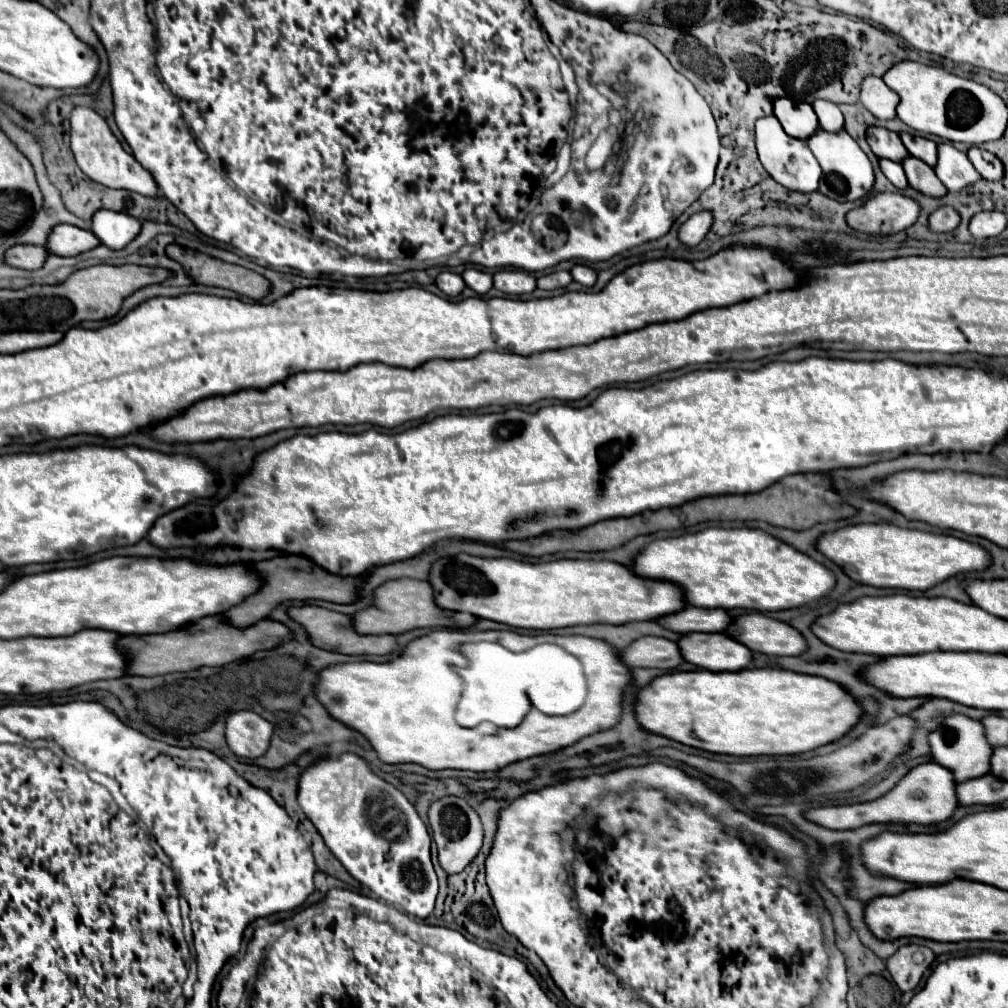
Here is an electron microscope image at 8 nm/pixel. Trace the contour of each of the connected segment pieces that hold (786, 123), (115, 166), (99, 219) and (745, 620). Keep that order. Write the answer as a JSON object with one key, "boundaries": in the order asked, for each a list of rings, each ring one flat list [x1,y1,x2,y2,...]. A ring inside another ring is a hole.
{"boundaries":[[[777,98,773,102,773,114,781,122,783,130,793,138,807,140,819,128,817,114,807,102,793,102,789,98]],[[75,106,71,112,71,150,79,168,95,182,101,182,109,188,125,188,131,192,139,192,143,196,157,196,159,188,153,176,131,156,123,150,121,142,113,136,107,122,89,106]],[[101,210,93,216,93,234,99,236,99,240,113,248,123,250,131,240,135,240,141,232,141,222,133,216,125,216,123,212,109,212]],[[741,614,725,630,725,634,751,652,761,652,767,656,797,656,805,648,801,634,779,620,767,618,763,614]]]}

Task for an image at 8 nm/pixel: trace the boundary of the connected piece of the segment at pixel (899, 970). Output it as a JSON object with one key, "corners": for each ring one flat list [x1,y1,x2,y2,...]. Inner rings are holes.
{"corners":[[909,944,899,948,889,960,887,960,887,970,897,984,901,992,913,990,923,972,929,968,929,964,935,960,935,954,927,946,917,946]]}

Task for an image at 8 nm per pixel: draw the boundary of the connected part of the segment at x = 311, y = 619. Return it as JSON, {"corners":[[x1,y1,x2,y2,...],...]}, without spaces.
{"corners":[[293,606,287,610,289,618,299,622,305,632,309,634,309,640,323,650,329,652,341,652,341,654,353,654,353,656,363,656,363,654,371,654,371,656,383,656,389,654,395,646,395,636,361,636,357,632,353,632,351,628,351,618,339,612,331,612,327,608,319,608,319,606]]}

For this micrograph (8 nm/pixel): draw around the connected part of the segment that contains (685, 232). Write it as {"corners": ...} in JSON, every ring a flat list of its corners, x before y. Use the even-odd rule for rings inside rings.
{"corners":[[701,210,693,214,681,228,679,228,679,240,687,246,697,246,705,234,709,232,713,224,713,214,709,210]]}

